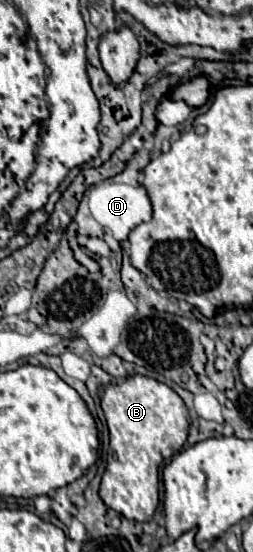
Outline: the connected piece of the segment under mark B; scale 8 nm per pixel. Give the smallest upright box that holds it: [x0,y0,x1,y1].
[100,375,188,523]

